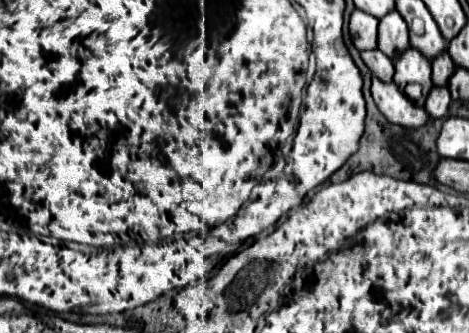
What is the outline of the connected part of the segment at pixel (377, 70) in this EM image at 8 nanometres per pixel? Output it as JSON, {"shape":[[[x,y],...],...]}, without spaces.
{"shape":[[[368,50],[362,52],[362,60],[364,64],[372,70],[372,74],[382,80],[382,82],[390,82],[394,76],[394,64],[388,56],[384,56],[380,50]]]}

